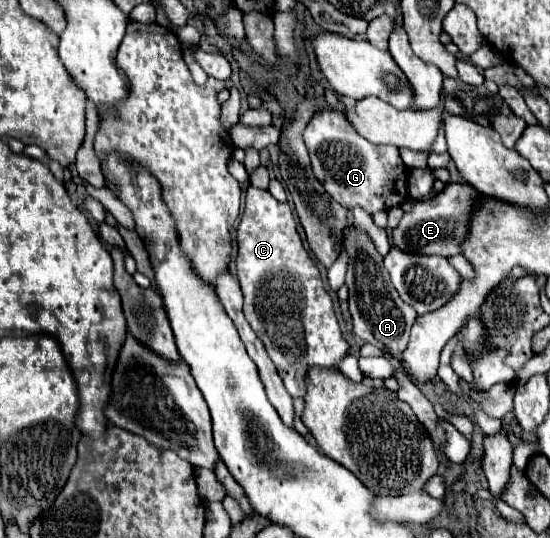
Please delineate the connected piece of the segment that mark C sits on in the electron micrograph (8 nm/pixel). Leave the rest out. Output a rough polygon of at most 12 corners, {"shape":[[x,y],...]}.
{"shape":[[248,186],[244,316],[290,396],[342,338],[290,206]]}

